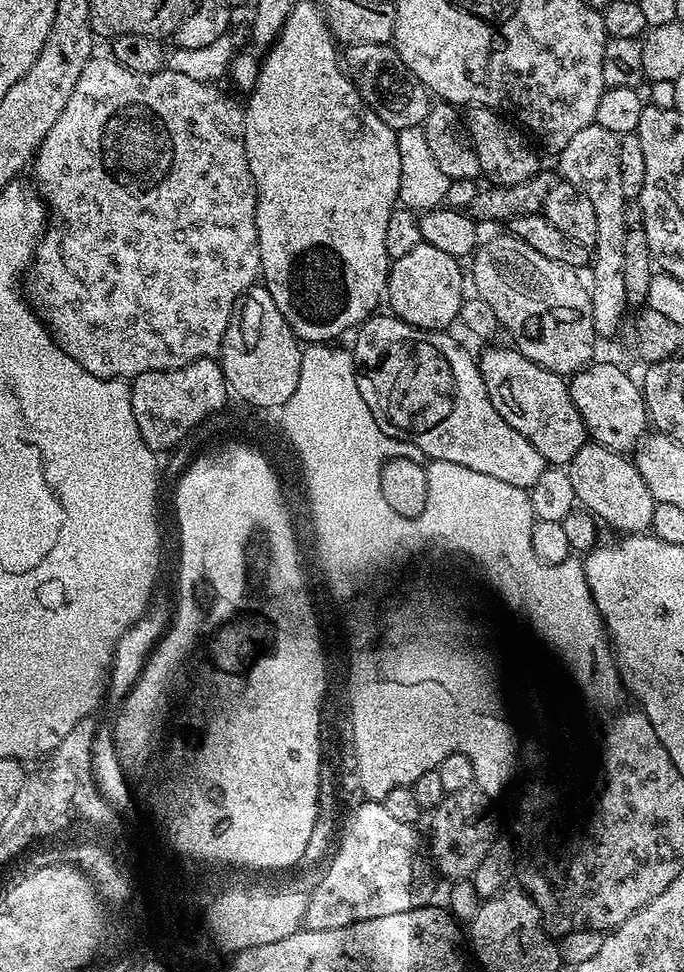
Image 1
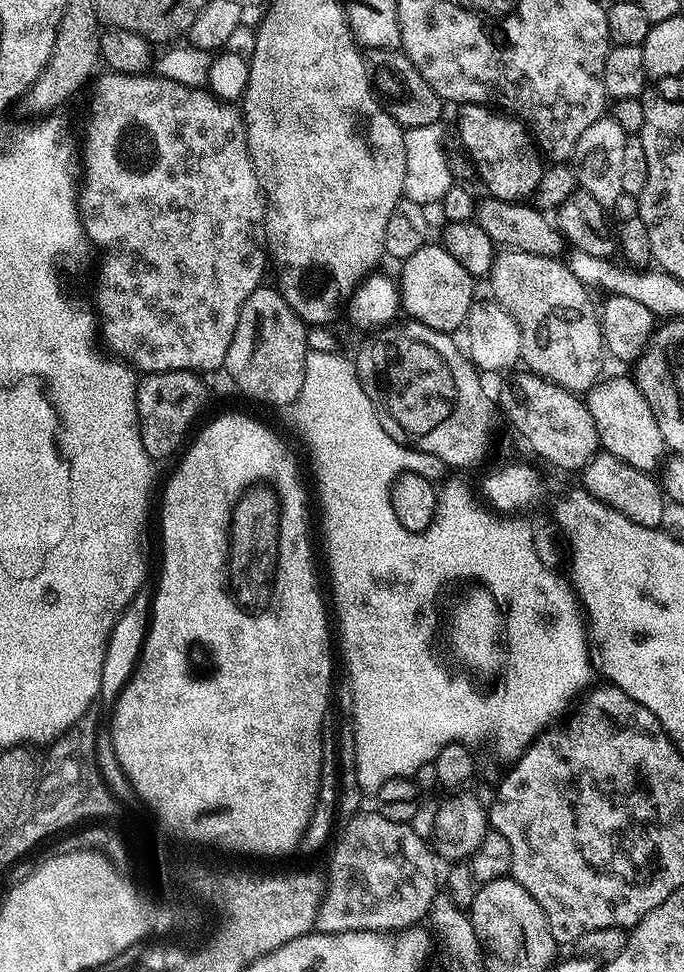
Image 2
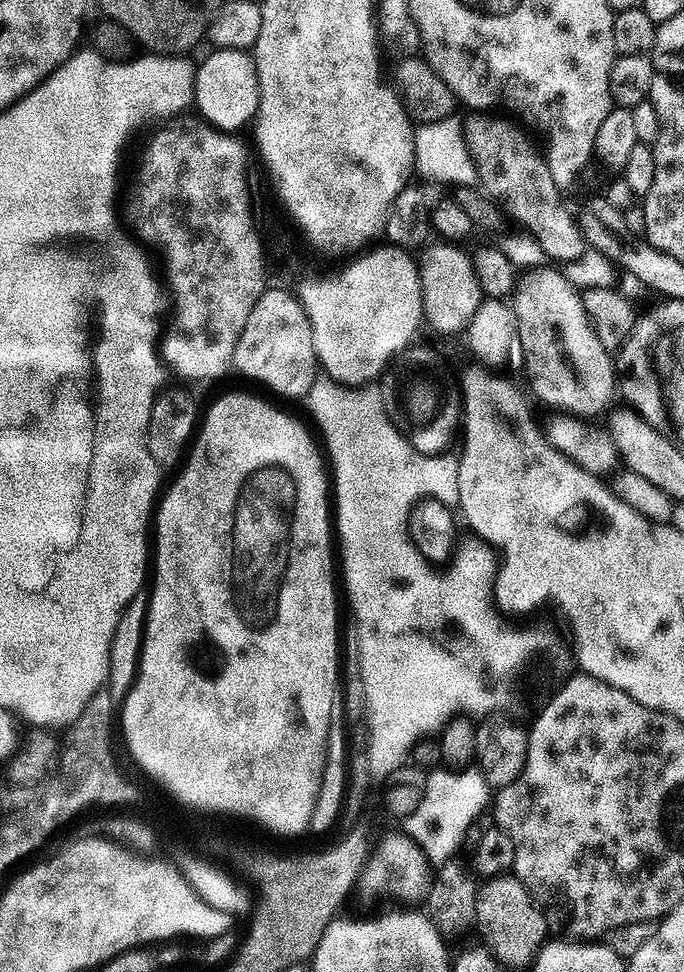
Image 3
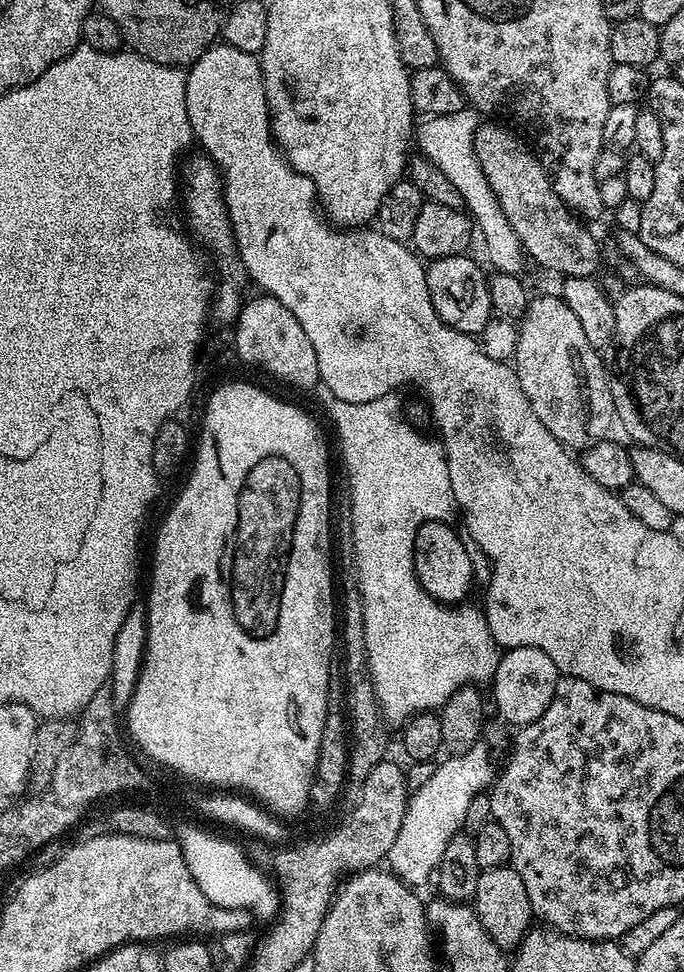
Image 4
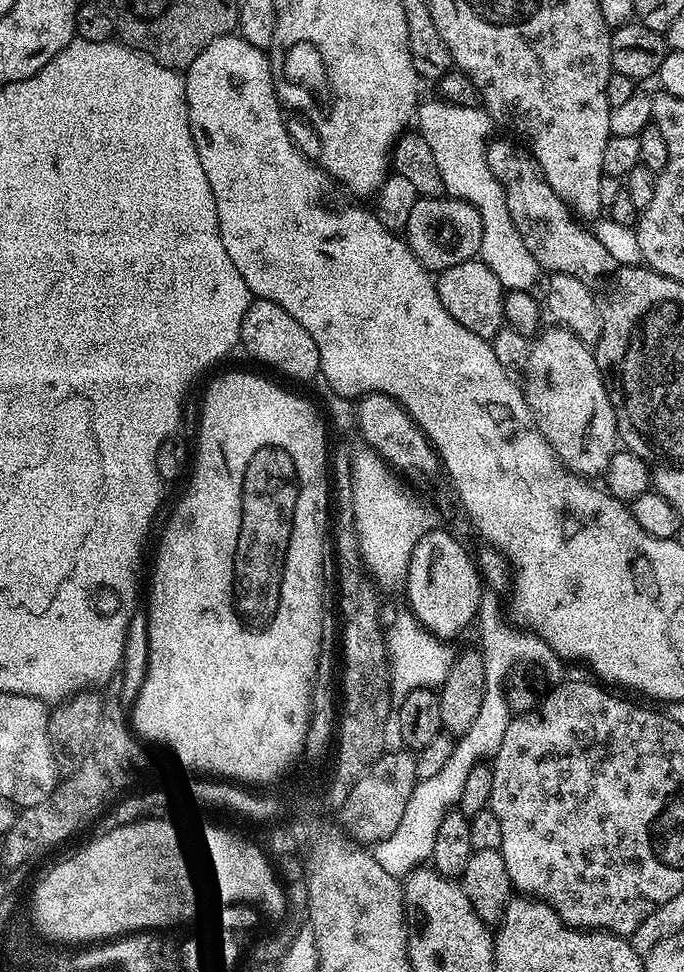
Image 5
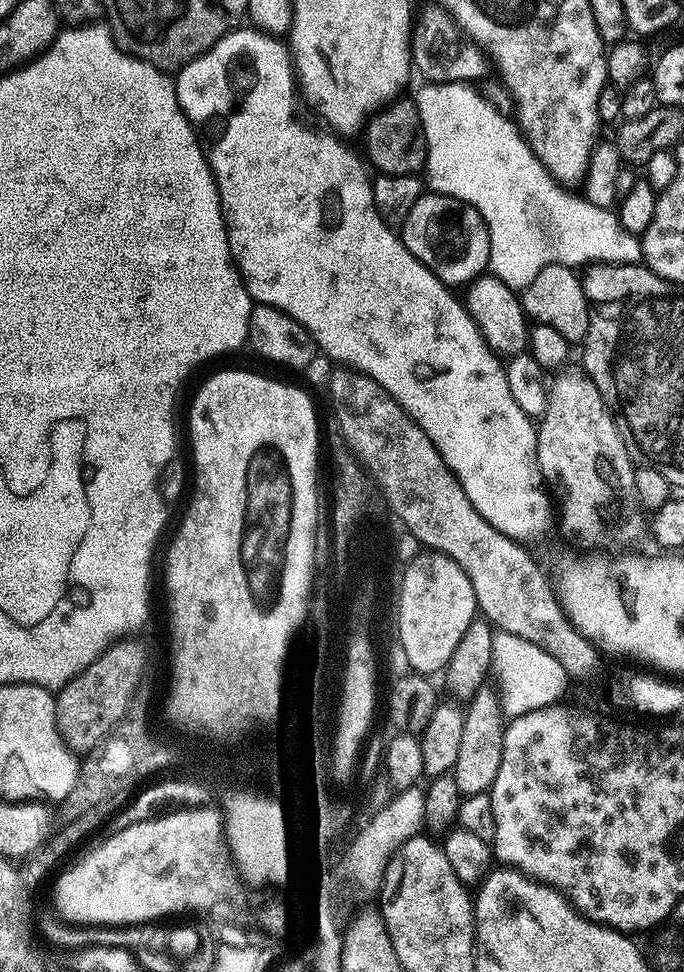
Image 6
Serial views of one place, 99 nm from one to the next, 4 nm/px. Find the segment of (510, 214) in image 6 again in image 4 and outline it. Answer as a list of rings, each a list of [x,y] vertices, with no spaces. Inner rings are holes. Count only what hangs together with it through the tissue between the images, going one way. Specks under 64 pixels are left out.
[[[465,106],[454,114],[427,117],[423,123],[418,128],[419,151],[430,158],[430,162],[434,162],[434,166],[438,166],[438,170],[450,178],[454,190],[462,194],[462,202],[469,217],[479,231],[480,228],[484,231],[485,242],[492,244],[493,269],[496,272],[519,273],[519,268],[526,261],[526,253],[520,247],[518,234],[514,234],[514,226],[506,222],[506,214],[502,214],[502,206],[498,206],[498,198],[494,190],[490,190],[490,182],[486,182],[486,174],[482,174],[482,166],[478,166],[478,158],[474,154],[474,134],[478,123],[476,109]]]

